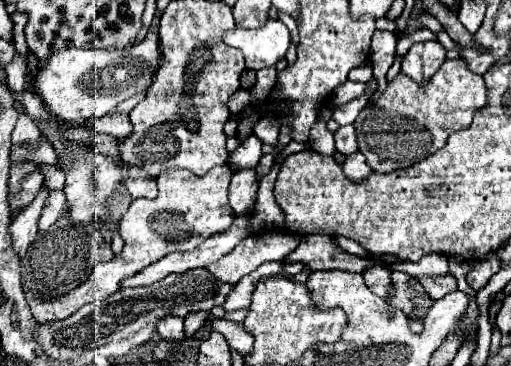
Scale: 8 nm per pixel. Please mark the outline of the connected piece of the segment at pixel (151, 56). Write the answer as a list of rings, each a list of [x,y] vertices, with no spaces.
[[[150,27],[146,39],[130,49],[60,49],[52,53],[36,71],[34,91],[42,99],[46,111],[64,123],[98,119],[124,99],[148,89],[158,65],[158,33]]]

